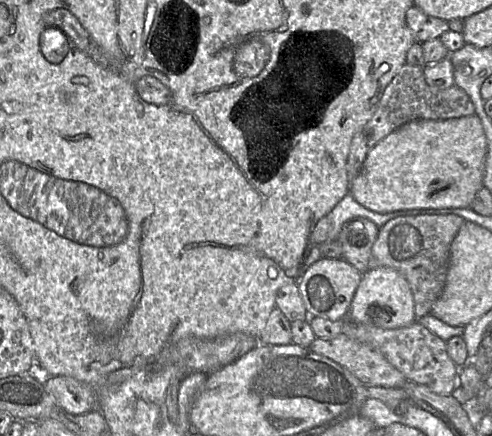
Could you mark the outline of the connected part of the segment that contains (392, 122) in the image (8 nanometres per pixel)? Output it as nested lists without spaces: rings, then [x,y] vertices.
[[[405,64],[385,88],[379,105],[371,117],[352,138],[347,161],[348,179],[352,182],[363,166],[369,151],[390,133],[413,120],[446,120],[470,116],[475,113],[474,104],[467,93],[456,85],[446,89],[430,86],[423,67]]]

